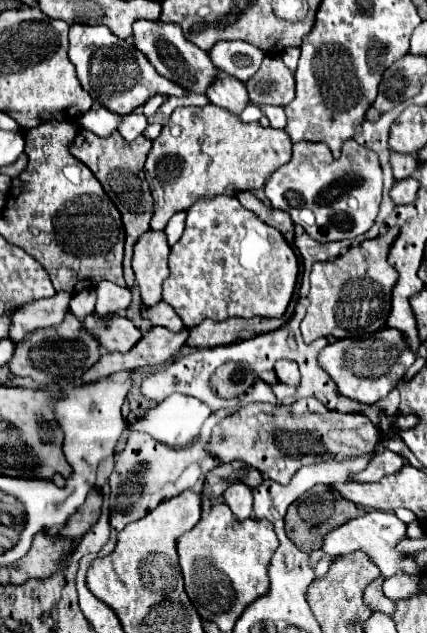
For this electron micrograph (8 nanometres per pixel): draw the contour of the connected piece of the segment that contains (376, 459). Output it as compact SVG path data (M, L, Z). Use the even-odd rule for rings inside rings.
M383 450L379 454L375 454L369 462L369 466L355 474L353 480L357 482L379 482L383 476L389 476L389 474L397 474L403 466L405 466L405 458L399 456L397 452L391 452L391 450Z

